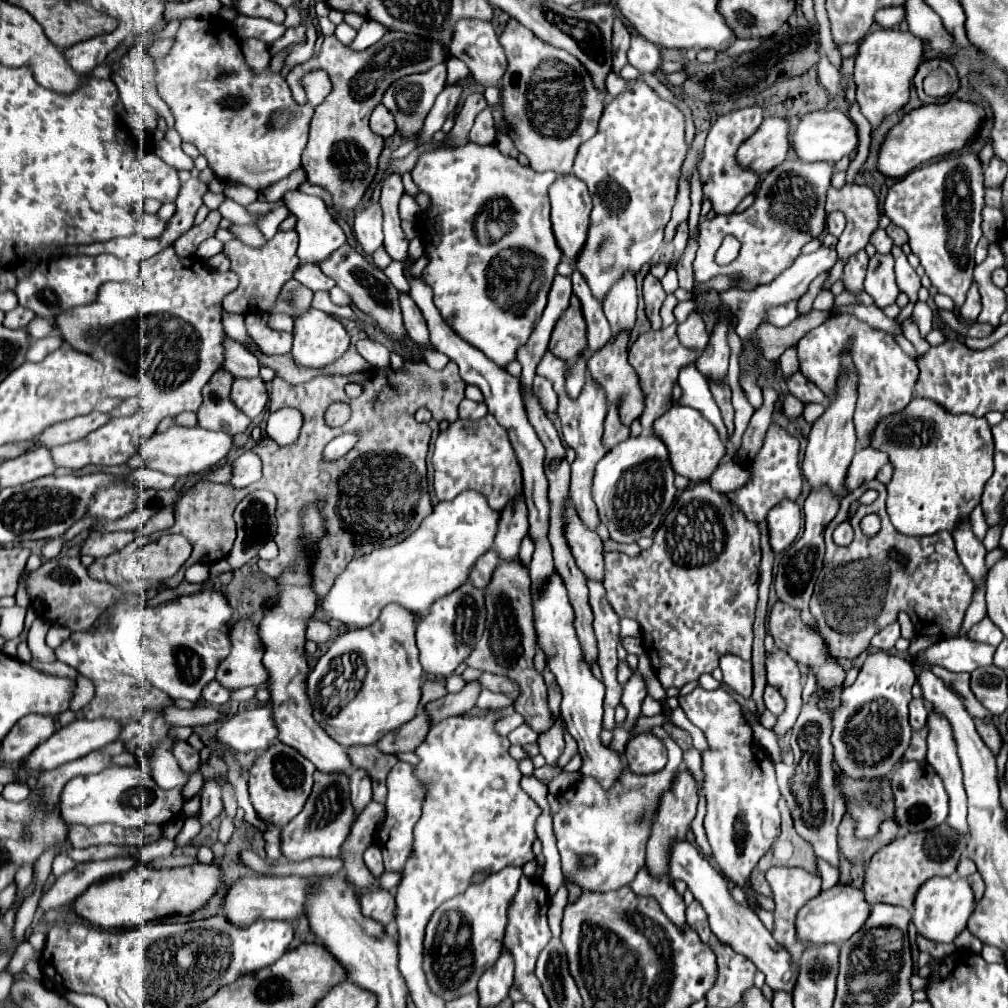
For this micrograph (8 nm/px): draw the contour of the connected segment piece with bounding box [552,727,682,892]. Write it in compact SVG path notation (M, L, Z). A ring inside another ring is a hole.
M654 727L649 732L660 738L668 750L668 764L664 770L660 770L656 774L648 774L648 776L638 776L626 768L626 772L622 772L622 780L618 780L618 784L614 784L614 788L610 788L610 792L602 792L602 788L598 788L598 784L594 784L594 780L590 780L590 776L584 776L576 786L568 788L566 792L558 794L558 798L556 798L560 804L560 810L552 816L552 826L554 826L554 836L556 836L556 848L562 858L562 872L564 872L564 878L568 882L576 884L582 892L610 892L610 890L618 890L622 886L630 886L636 872L644 866L646 840L650 834L652 814L658 806L658 796L666 788L670 788L670 780L674 778L674 772L678 772L680 762L682 762L680 746L662 727ZM638 812L642 812L642 824L636 824Z

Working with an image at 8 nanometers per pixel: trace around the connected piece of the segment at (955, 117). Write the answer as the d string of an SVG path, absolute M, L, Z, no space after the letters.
M950 98L948 102L942 104L924 104L920 108L914 108L886 134L884 142L880 144L876 168L884 176L902 178L910 170L926 164L932 158L942 158L962 150L966 142L974 138L982 120L984 120L984 110L980 106L958 98Z

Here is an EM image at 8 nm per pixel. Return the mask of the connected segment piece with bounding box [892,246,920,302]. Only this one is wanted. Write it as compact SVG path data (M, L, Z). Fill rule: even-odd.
M900 246L892 248L892 256L894 256L894 262L896 262L896 284L898 284L898 288L902 292L906 292L912 302L916 302L916 292L920 288L918 274L908 264L908 260L906 260L906 256L904 256L904 252L902 252Z

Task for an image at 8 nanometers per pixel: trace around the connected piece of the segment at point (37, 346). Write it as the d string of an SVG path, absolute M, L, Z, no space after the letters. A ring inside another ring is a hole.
M56 332L56 334L50 334L50 336L42 338L42 340L34 340L32 346L30 346L30 352L28 352L26 356L28 356L30 362L40 362L40 360L44 360L50 352L58 350L62 344L64 344L64 338Z

